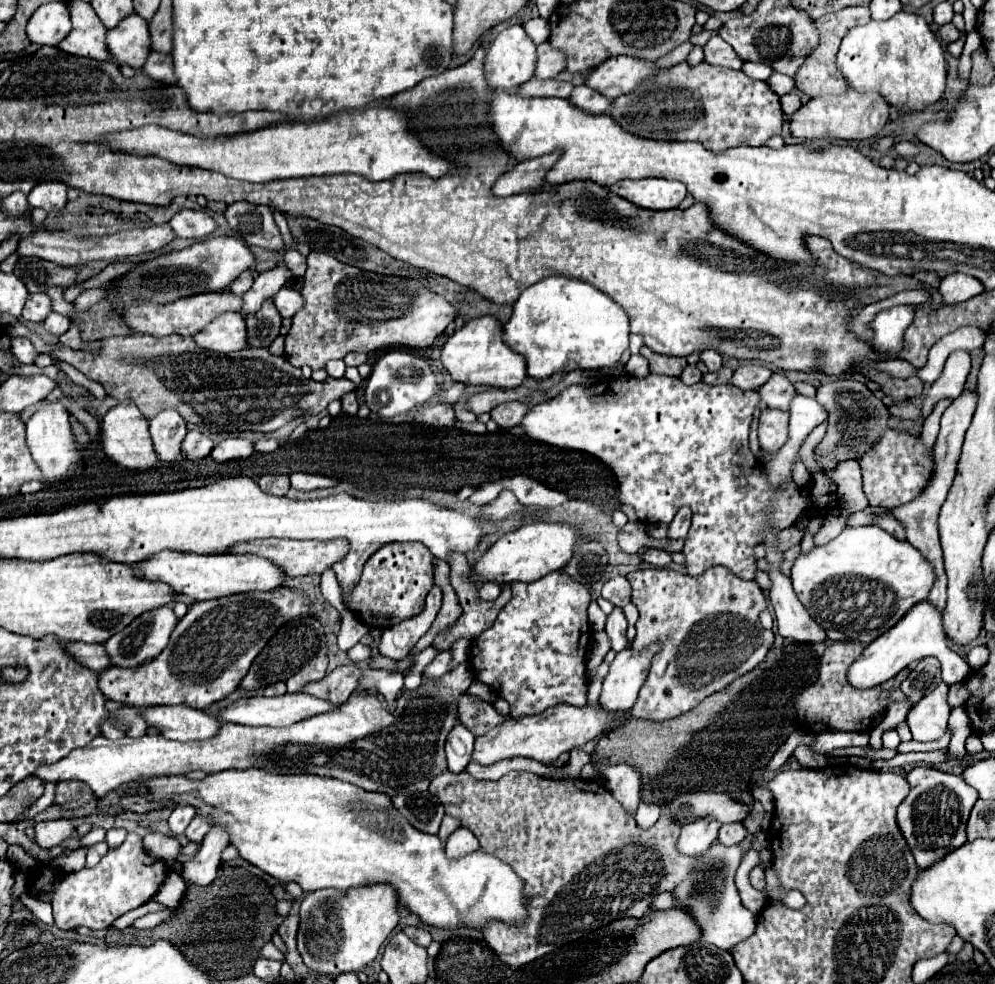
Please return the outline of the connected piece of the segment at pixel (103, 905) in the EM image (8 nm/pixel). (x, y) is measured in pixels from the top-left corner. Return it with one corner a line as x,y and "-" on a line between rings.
127,834
125,844
109,850
109,854
95,868
83,868
61,878
55,898
51,900
55,924
61,930
73,930
79,926
87,926
91,930
109,928
113,920
151,900
165,876
167,866
141,848
141,836

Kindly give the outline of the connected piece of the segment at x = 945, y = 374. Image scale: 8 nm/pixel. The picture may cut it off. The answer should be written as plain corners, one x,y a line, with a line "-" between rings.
955,350
953,356
947,358
941,376
931,384
927,396
923,398
923,408
921,408
921,418
919,420
925,420
939,400
943,400
943,398
953,400
955,396
961,396
965,380
969,376
969,370
971,370
969,352

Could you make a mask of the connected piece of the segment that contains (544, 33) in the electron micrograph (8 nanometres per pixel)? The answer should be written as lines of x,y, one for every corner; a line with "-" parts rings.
545,18
527,20
527,22
523,24
523,28
525,28
525,32
529,34
529,38
531,38
537,46
549,40
549,24
547,24

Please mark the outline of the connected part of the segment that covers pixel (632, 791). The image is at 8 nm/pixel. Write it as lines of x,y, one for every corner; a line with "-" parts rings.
587,764
581,770
581,778
591,779
596,773
601,773
607,778
607,790
615,796
615,800
619,800
619,804
629,814
635,814
639,806
639,788
641,788
639,774
631,766
623,766
623,764
609,768
593,768

